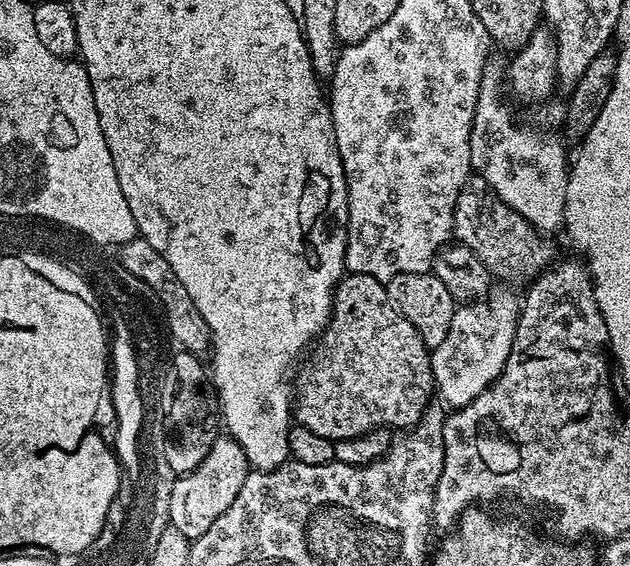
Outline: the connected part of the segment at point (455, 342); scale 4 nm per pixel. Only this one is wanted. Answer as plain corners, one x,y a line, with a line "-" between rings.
494,292
491,293
493,296
489,304
484,304
485,302
461,303
450,318
450,328
446,330
446,338
442,338
442,342
438,342
438,346
431,349
432,383
438,396
440,392
441,398
439,399
445,405
452,404
448,406
453,409
461,408
476,398
478,394
491,388
504,369
506,358
512,349
516,333
516,318
520,315
520,304
517,297
515,300
508,292

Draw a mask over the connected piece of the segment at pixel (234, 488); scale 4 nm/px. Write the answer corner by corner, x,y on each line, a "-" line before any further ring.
221,434
212,446
209,445
195,470
179,475
174,480
169,508
171,527
181,530
189,541
201,537
214,524
215,519
225,512
226,507
234,502
249,471
245,451
238,446
235,439

